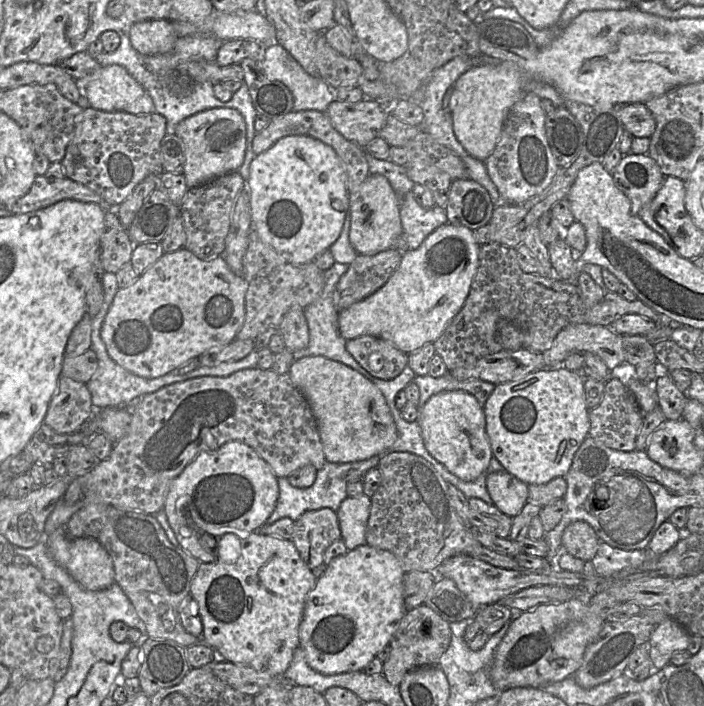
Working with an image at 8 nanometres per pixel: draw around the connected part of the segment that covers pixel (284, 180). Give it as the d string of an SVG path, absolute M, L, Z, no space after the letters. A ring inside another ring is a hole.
M306 135L286 136L279 139L272 147L256 155L250 164L249 177L246 186L250 191L250 210L252 227L257 231L260 239L271 246L278 254L293 265L302 265L315 261L316 257L323 251L329 249L339 238L349 210L349 191L345 182L345 172L341 160L334 149L322 141Z

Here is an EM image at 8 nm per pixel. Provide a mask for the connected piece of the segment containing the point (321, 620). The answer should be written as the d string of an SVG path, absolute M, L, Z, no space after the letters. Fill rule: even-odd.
M364 544L354 550L347 551L345 554L332 559L326 567L325 572L320 576L313 589L309 592L305 603L304 614L299 626L299 647L305 652L305 659L309 666L323 674L338 674L343 672L363 671L363 669L376 657L377 653L390 641L395 634L401 619L406 614L407 609L403 599L403 578L405 572L396 556L389 551L377 549Z

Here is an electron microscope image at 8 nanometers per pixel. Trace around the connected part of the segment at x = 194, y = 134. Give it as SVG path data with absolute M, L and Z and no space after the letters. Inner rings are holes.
M212 108L182 120L175 134L185 145L183 175L188 188L194 188L218 176L238 171L246 150L246 124L239 111L233 108Z

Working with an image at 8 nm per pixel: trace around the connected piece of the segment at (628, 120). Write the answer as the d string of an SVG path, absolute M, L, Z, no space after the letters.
M629 103L618 108L618 114L626 131L634 137L651 138L656 122L644 103Z

